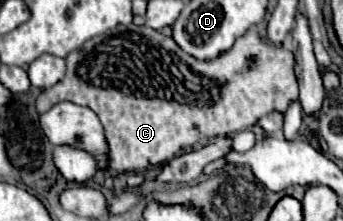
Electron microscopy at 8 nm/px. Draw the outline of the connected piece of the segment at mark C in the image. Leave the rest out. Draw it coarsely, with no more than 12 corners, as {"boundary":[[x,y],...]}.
{"boundary":[[149,27],[67,55],[37,97],[101,121],[109,173],[285,113],[293,53],[215,59]]}

